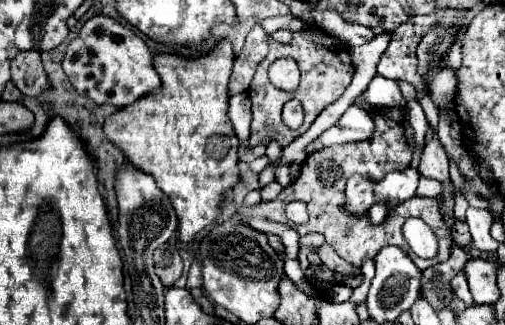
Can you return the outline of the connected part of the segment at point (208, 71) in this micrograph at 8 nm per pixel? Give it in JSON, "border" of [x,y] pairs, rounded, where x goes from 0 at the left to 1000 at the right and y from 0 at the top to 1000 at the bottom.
{"border":[[[438,120],[426,145],[418,145],[406,169],[386,182],[366,182],[335,163],[319,163],[303,175],[303,206],[319,237],[319,274],[291,286],[259,323],[240,329],[232,348],[208,366],[208,415],[240,452],[248,483],[291,538],[307,545],[315,582],[335,594],[343,612],[350,668],[354,668],[354,748],[358,760],[374,760],[390,711],[410,705],[430,686],[438,618],[450,594],[461,588],[465,563],[473,563],[469,532],[469,465],[473,428],[461,403],[461,385],[450,360],[453,329],[453,231],[461,206],[461,151],[453,120]]]}

